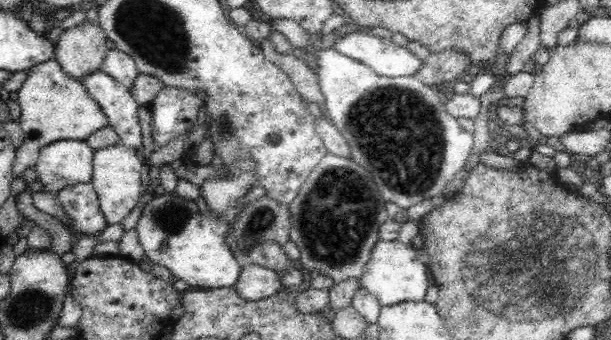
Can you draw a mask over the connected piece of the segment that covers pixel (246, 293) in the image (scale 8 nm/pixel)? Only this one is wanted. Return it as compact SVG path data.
M256 264L242 266L233 287L240 298L252 301L268 298L282 290L281 277L278 273Z

